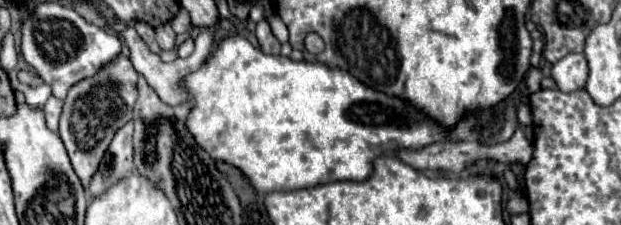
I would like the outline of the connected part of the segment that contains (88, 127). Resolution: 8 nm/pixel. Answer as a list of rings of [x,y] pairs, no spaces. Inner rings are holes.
[[[120,55],[114,63],[102,67],[94,77],[76,83],[64,101],[64,111],[60,117],[60,139],[70,155],[72,167],[80,177],[82,185],[90,185],[90,177],[98,171],[98,165],[114,137],[114,133],[132,119],[132,105],[138,97],[136,77],[132,63]]]

